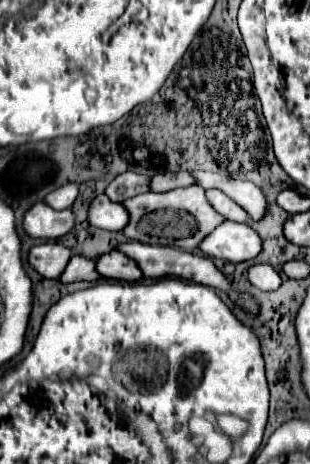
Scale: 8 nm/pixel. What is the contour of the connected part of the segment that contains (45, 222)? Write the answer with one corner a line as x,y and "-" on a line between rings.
37,202
25,214
23,228
33,238
61,238
75,228
75,214
71,208
53,210
45,202

